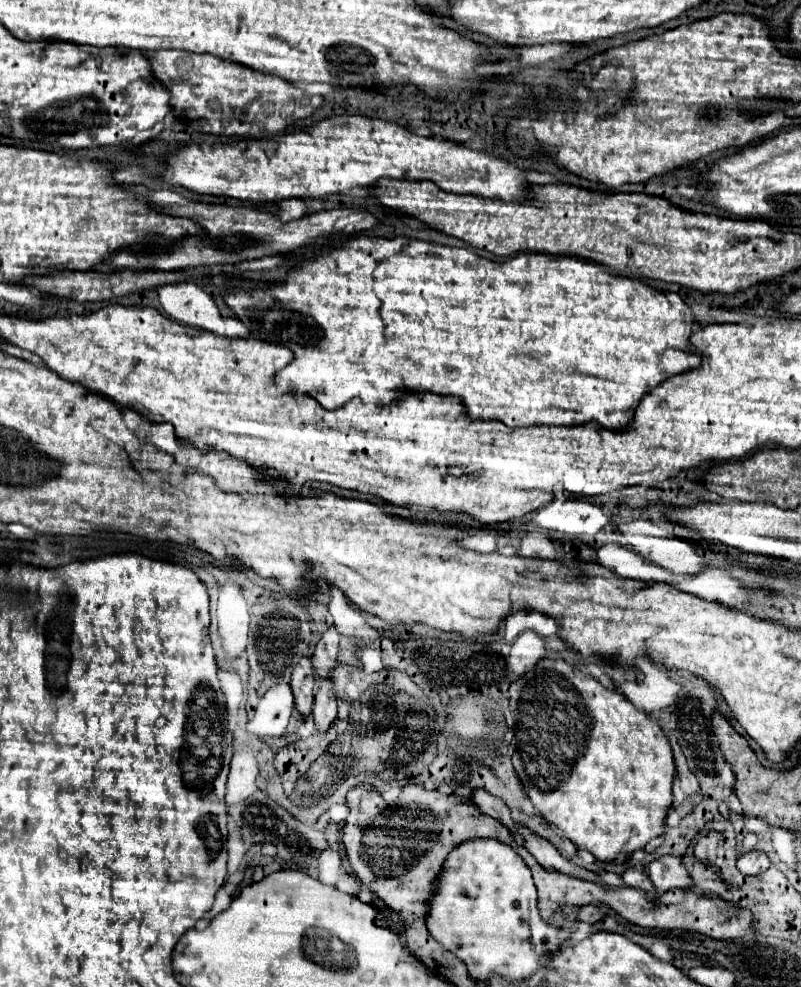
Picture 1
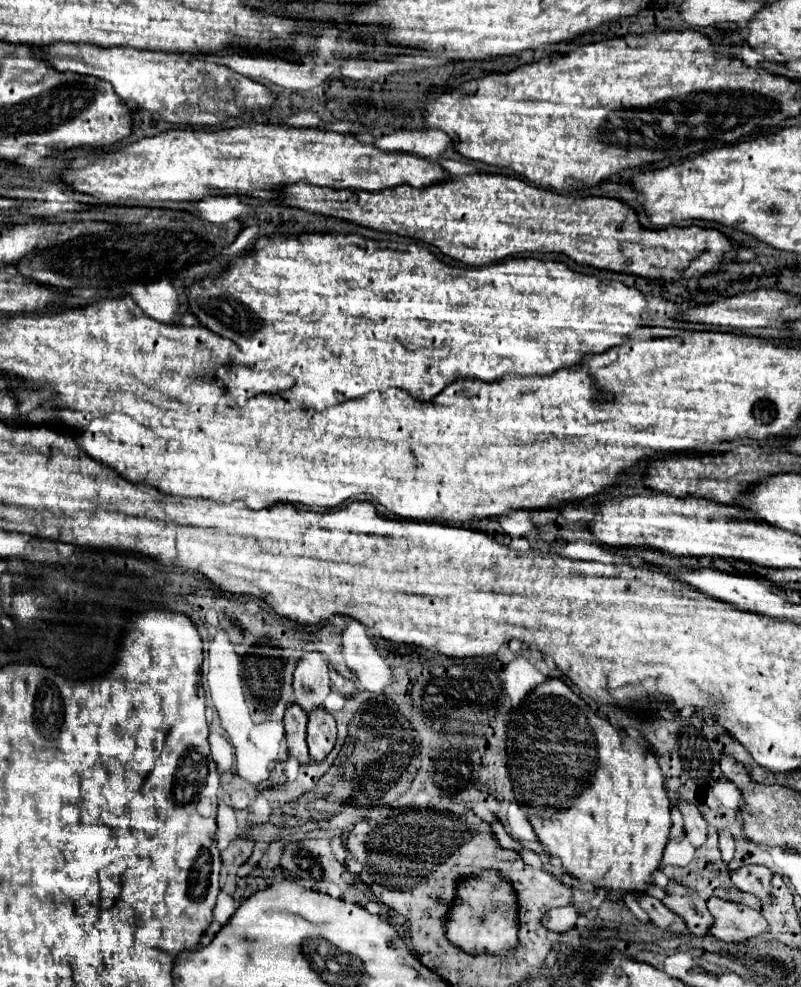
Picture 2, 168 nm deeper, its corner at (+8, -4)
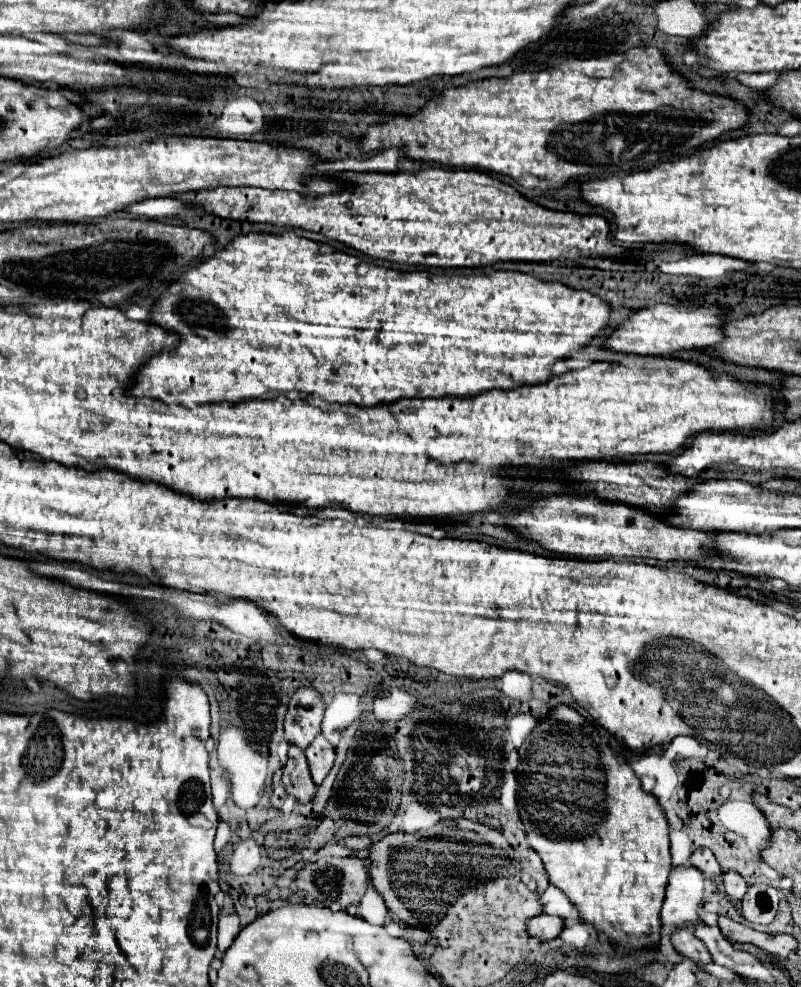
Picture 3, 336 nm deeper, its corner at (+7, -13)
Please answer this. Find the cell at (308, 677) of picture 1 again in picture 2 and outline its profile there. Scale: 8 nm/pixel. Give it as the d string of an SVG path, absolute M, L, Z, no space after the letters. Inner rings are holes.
M290 705L286 715L284 715L284 731L286 731L286 741L288 741L288 755L294 757L300 765L310 763L308 747L306 747L306 721L308 717L300 707Z

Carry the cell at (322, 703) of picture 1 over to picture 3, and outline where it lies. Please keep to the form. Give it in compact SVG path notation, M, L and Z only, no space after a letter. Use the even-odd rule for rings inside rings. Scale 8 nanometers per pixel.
M319 734L317 740L313 740L313 744L309 744L309 748L305 748L305 756L309 762L311 778L319 786L323 782L323 778L329 774L329 770L333 768L335 748L327 742L327 738L323 734Z

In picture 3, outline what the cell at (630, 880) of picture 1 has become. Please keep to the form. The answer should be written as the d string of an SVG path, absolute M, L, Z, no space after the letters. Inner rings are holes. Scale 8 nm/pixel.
M677 928L677 930L673 930L673 934L671 934L671 944L673 944L673 948L675 948L681 956L685 956L685 958L689 958L689 960L693 960L693 962L703 962L703 964L711 962L711 954L707 952L705 944L703 944L699 938L695 938L687 928Z

